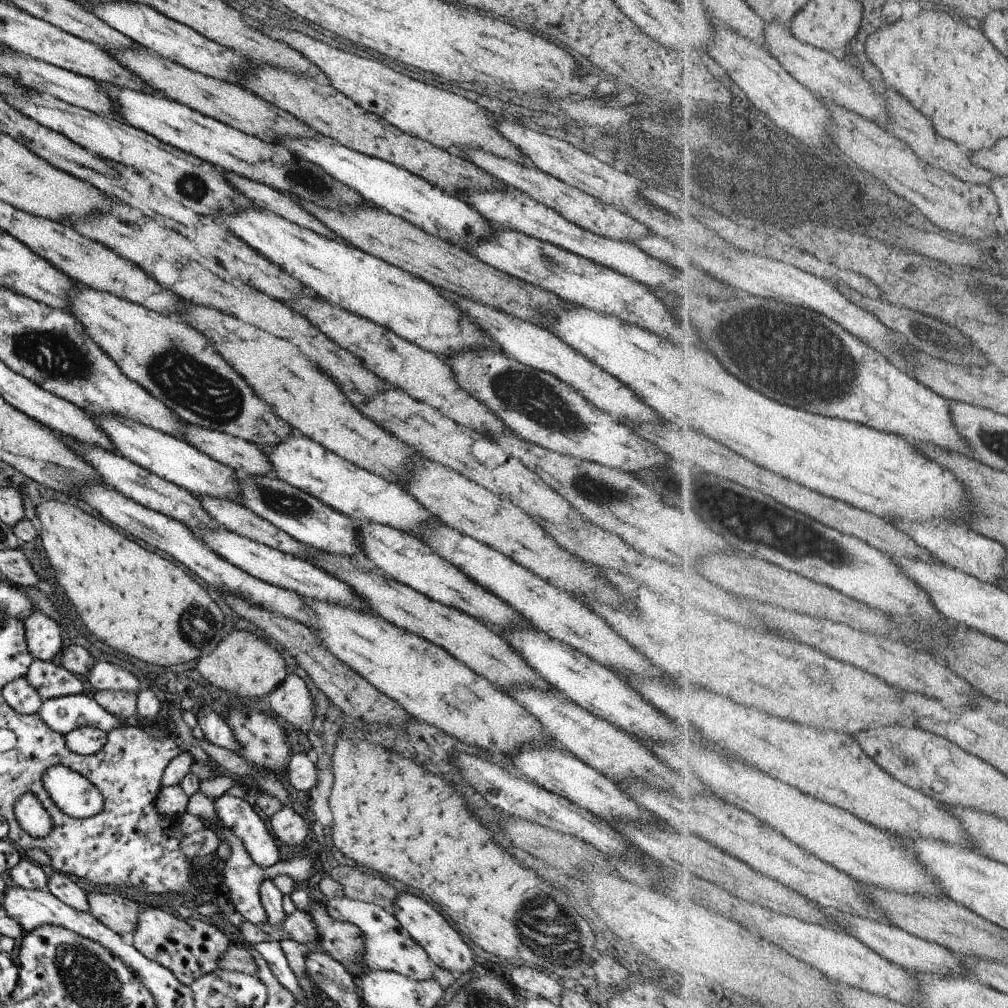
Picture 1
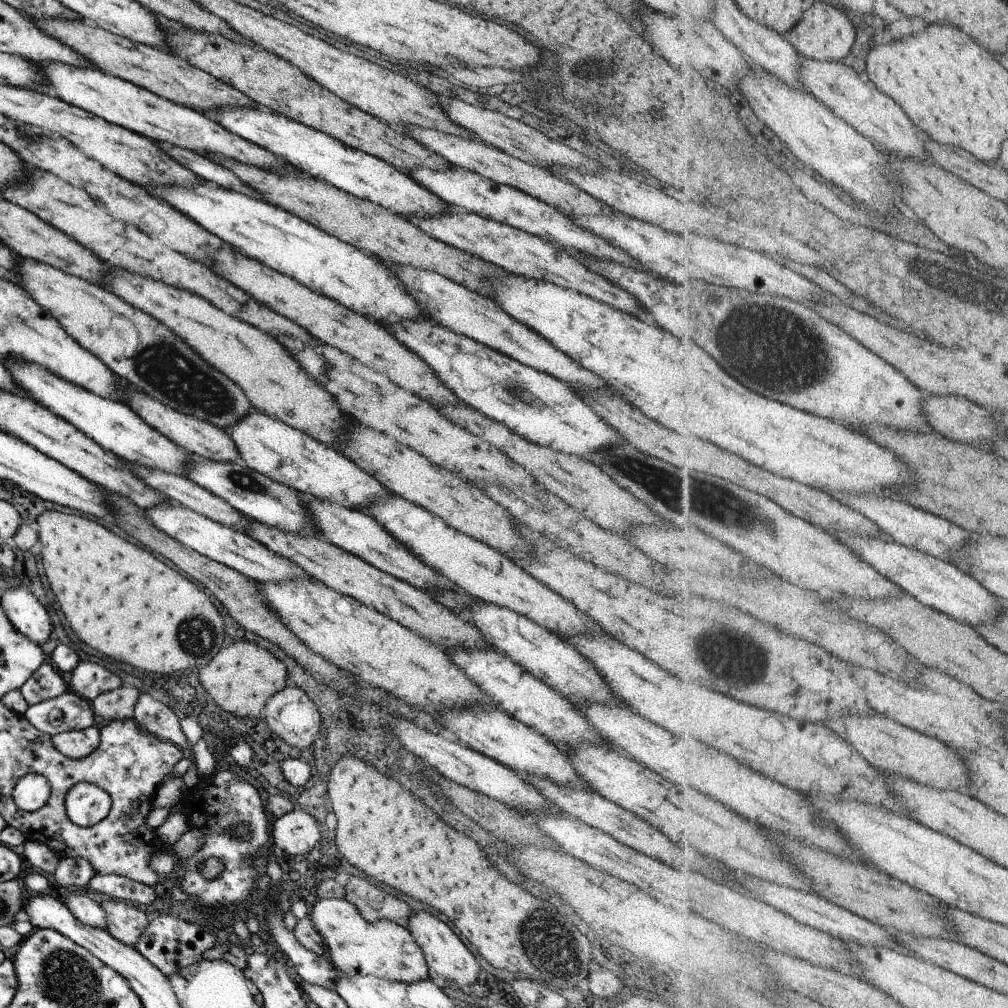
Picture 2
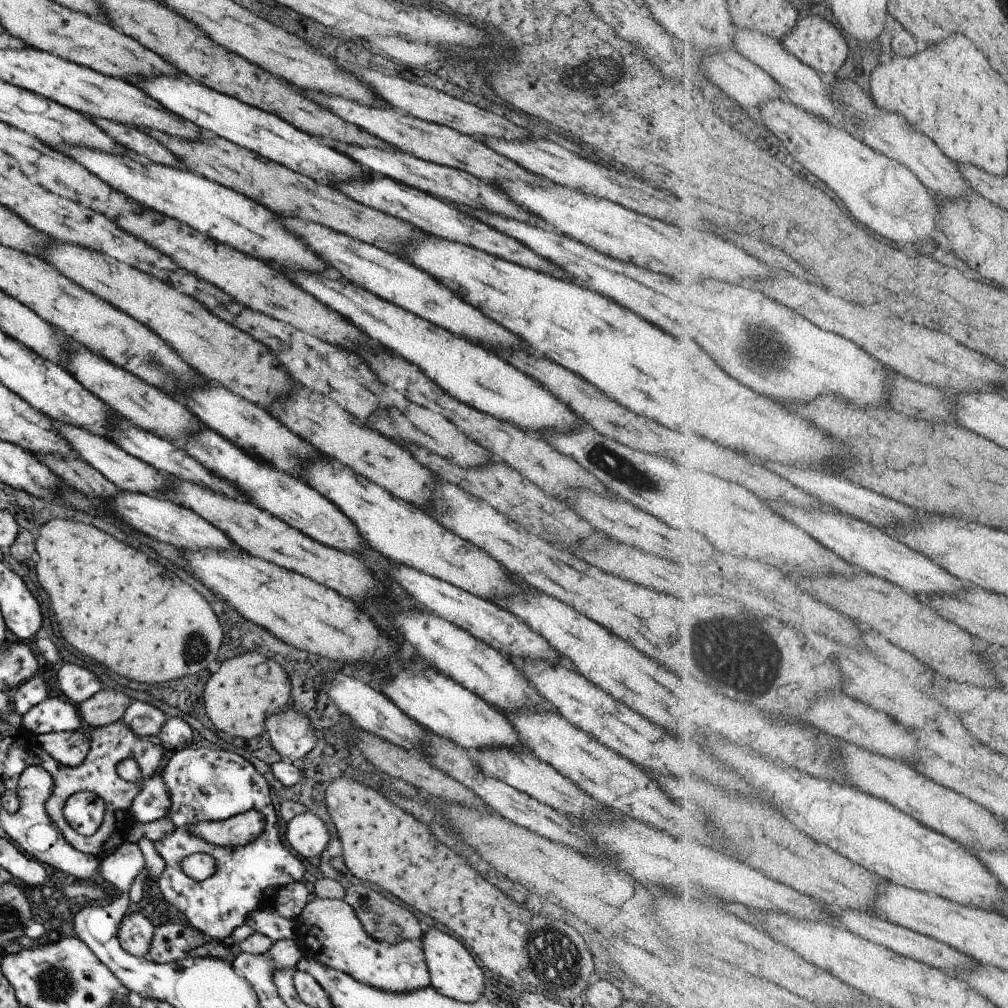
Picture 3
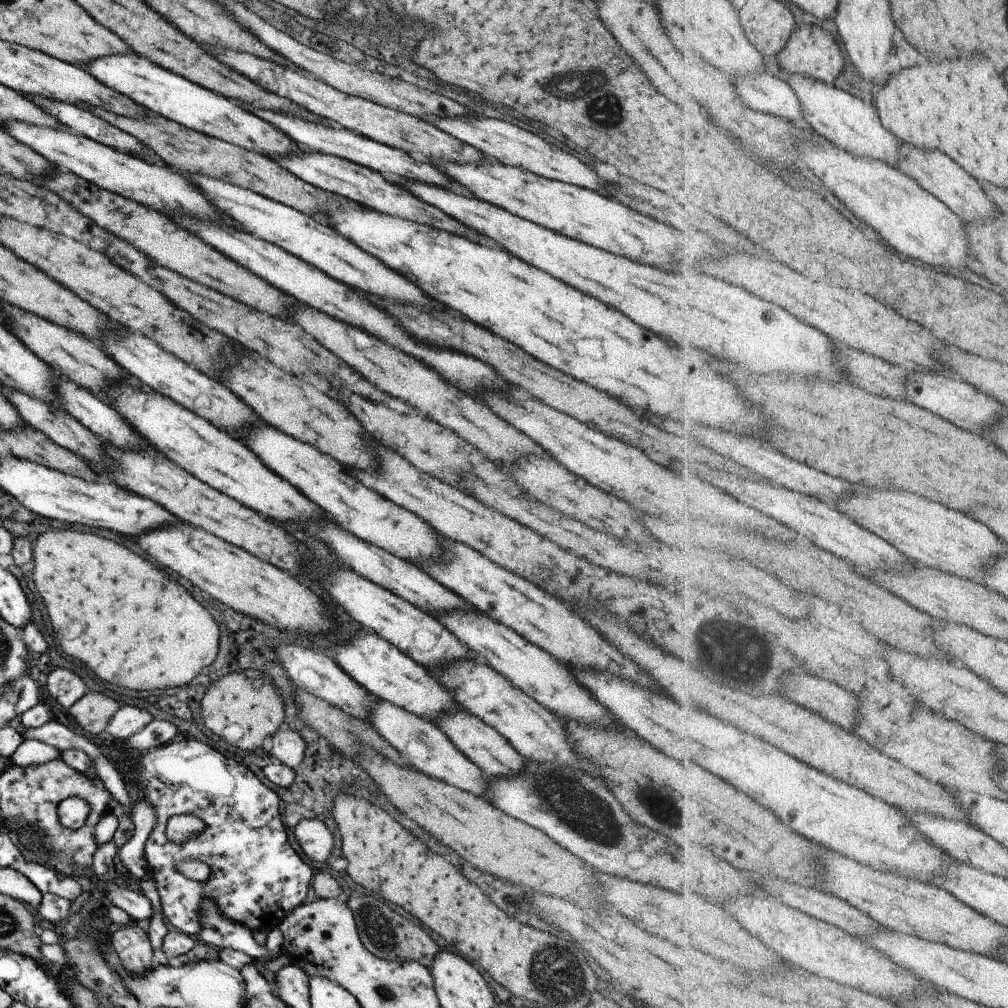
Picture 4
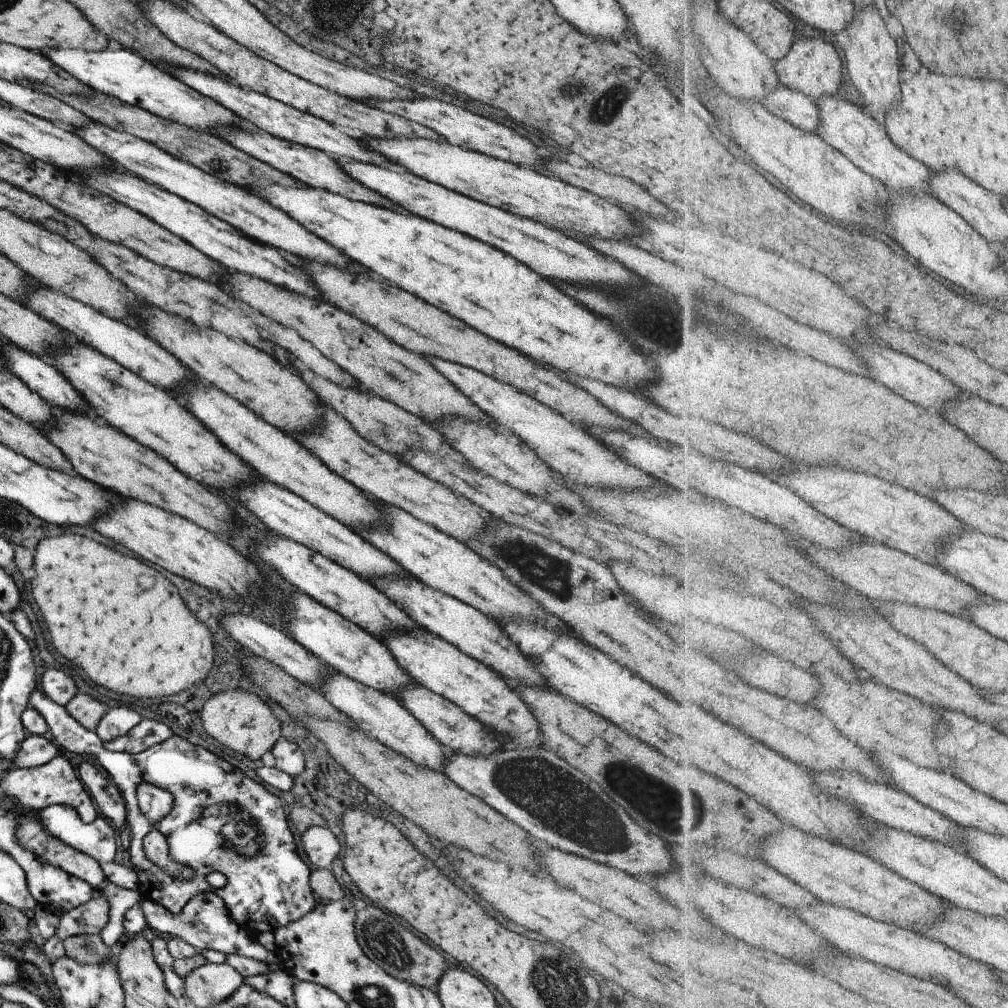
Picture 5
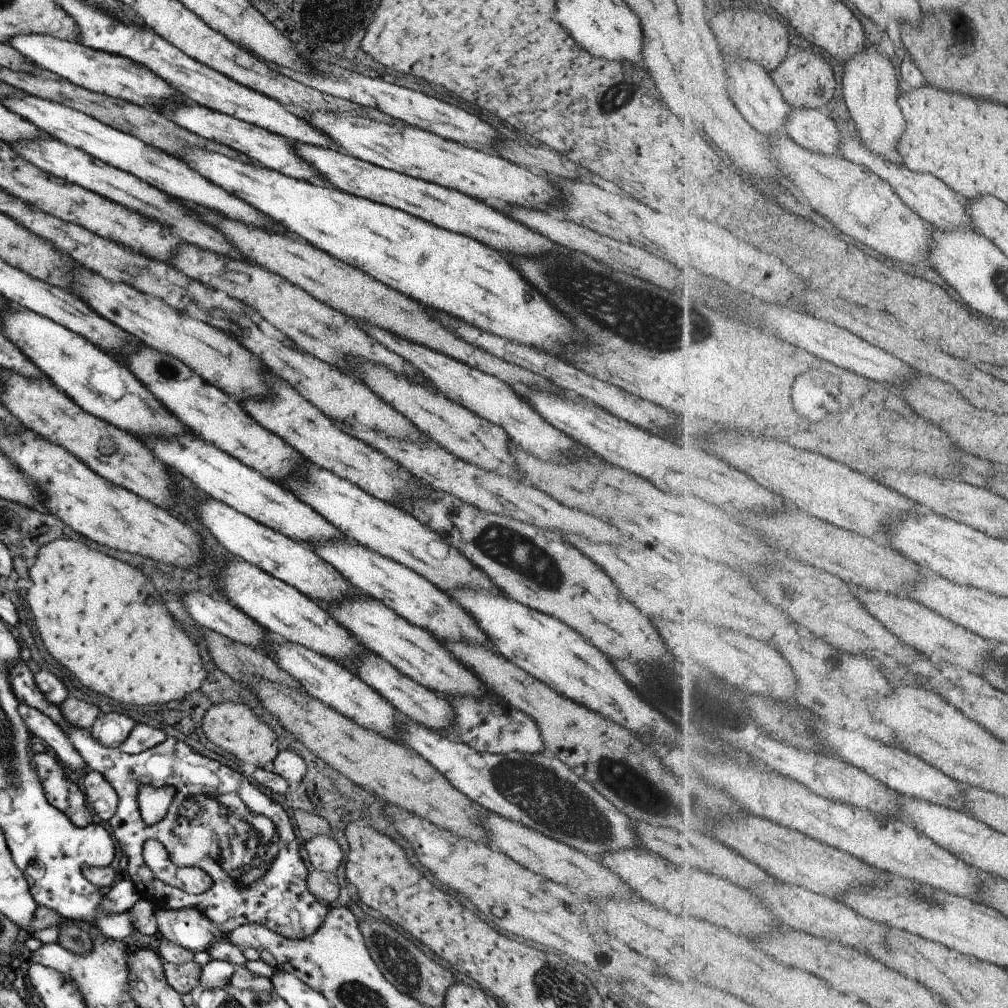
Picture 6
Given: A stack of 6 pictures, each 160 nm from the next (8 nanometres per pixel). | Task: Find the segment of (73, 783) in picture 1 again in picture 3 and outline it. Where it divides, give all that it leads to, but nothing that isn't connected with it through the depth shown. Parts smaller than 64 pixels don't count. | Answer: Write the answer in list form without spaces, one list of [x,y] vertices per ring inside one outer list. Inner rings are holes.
[[[91,791],[73,793],[64,802],[62,816],[75,832],[91,836],[101,824],[104,802]]]

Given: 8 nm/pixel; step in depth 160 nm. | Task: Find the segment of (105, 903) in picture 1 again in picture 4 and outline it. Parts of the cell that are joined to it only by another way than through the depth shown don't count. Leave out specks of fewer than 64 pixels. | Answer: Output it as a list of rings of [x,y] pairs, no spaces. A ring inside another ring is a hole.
[[[135,924],[120,926],[110,936],[112,950],[128,973],[144,973],[152,969],[152,948],[147,933]]]

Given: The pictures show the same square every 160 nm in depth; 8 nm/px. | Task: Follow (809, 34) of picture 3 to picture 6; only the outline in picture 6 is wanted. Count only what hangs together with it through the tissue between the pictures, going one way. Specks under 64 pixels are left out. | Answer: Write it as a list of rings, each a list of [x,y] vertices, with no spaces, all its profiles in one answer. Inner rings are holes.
[[[797,50],[771,72],[791,107],[825,109],[835,96],[835,74],[831,64],[815,50]]]

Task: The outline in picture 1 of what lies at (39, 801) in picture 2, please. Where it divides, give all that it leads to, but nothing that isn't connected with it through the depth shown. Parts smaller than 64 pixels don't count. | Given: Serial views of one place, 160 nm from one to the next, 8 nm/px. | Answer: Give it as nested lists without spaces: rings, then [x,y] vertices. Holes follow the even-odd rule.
[[[30,792],[18,797],[13,812],[17,824],[33,838],[41,838],[51,830],[50,816]]]

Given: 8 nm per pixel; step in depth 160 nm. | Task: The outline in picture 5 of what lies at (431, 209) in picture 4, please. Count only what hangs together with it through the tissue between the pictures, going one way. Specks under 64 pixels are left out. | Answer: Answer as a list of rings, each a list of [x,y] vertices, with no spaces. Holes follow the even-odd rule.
[[[244,125],[239,128],[236,127],[235,129],[223,127],[221,129],[217,129],[213,133],[217,134],[217,136],[222,139],[225,139],[235,148],[242,150],[245,154],[268,164],[271,168],[281,171],[283,174],[291,176],[291,178],[301,181],[307,187],[323,189],[333,193],[334,195],[341,195],[350,201],[361,201],[362,203],[375,205],[381,208],[402,211],[401,207],[395,206],[395,204],[393,204],[389,199],[381,196],[378,192],[375,192],[373,189],[367,188],[360,182],[353,180],[340,167],[340,164],[336,159],[331,158],[328,154],[325,154],[325,152],[297,143],[292,143],[274,137],[268,132]]]

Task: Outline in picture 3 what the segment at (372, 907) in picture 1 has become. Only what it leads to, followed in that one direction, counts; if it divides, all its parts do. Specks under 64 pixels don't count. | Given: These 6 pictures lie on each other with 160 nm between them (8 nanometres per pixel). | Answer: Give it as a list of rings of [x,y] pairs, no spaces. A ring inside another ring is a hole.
[[[311,898],[297,918],[293,942],[301,957],[311,957],[355,980],[394,993],[414,991],[430,984],[424,954],[419,945],[403,939],[393,944],[376,941],[361,926],[353,909],[343,900]]]

